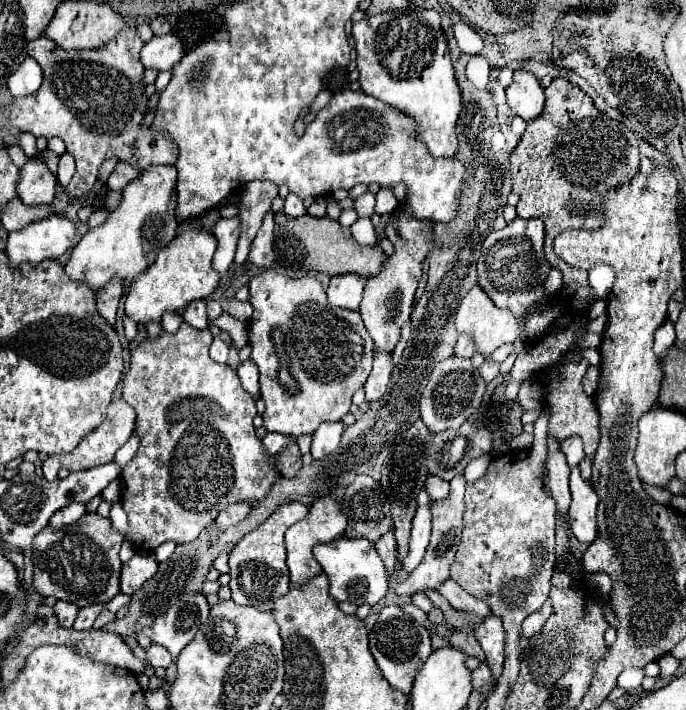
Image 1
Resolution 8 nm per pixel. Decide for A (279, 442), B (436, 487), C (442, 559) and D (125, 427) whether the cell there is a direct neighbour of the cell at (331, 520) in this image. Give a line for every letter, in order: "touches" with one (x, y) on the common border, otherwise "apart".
A: apart
B: apart
C: apart
D: apart

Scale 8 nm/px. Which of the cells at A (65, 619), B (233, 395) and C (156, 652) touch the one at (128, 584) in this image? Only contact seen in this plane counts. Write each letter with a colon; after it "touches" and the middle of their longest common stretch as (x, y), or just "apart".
A: apart
B: touches (145, 551)
C: apart

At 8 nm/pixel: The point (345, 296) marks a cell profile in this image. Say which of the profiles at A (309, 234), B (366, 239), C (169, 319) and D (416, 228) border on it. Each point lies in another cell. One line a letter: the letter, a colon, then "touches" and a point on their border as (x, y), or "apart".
A: touches (350, 274)
B: apart
C: apart
D: touches (362, 295)

